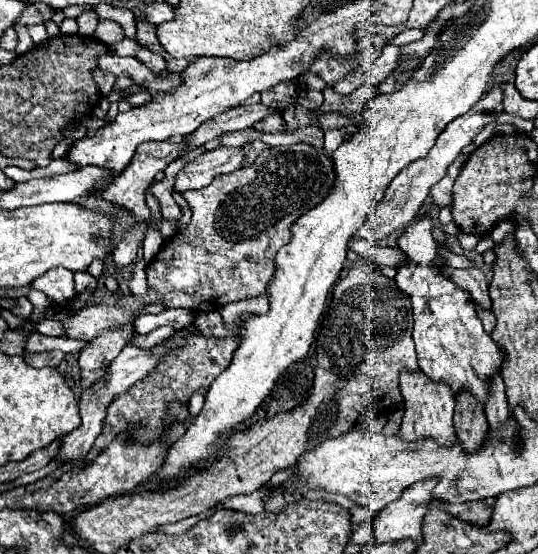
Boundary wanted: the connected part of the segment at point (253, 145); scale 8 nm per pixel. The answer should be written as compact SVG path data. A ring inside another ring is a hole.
M253 140L253 142L247 142L247 144L243 144L243 152L245 152L245 160L243 160L243 164L241 166L249 166L249 164L253 164L255 162L255 158L261 154L261 150L265 150L265 148L269 148L263 140Z

